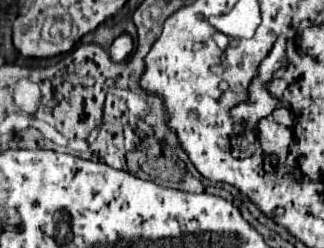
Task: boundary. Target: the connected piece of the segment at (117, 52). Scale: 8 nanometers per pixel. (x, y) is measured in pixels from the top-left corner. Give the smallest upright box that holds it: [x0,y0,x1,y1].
[108,35,134,63]

